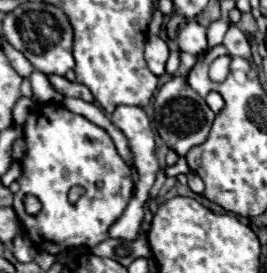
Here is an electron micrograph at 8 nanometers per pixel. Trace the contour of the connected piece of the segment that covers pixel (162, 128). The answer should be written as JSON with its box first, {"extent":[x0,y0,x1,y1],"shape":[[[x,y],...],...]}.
{"extent":[155,76,215,156],"shape":[[[173,76],[165,82],[155,96],[155,126],[161,140],[173,148],[179,156],[185,156],[193,146],[199,146],[207,140],[209,130],[213,126],[215,112],[207,106],[205,98],[201,98],[183,76]]]}

